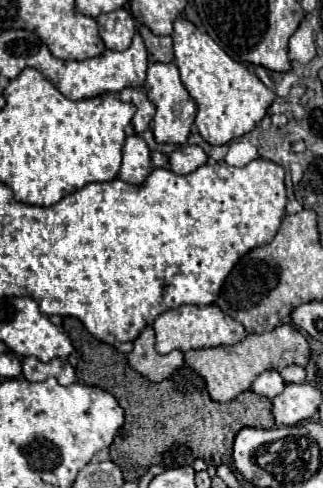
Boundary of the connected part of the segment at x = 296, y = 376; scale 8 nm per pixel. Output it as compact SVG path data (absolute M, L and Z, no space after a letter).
M287 366L281 370L281 376L285 382L303 382L305 380L305 368L301 366Z

